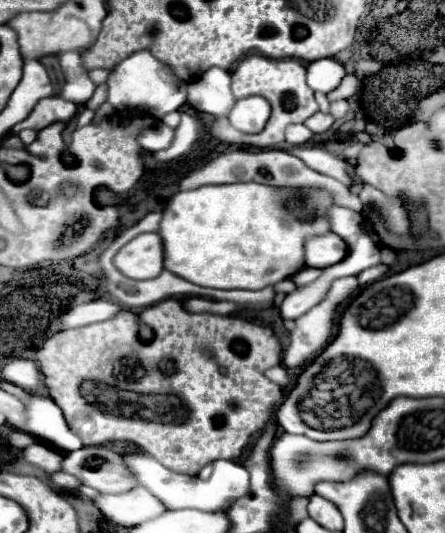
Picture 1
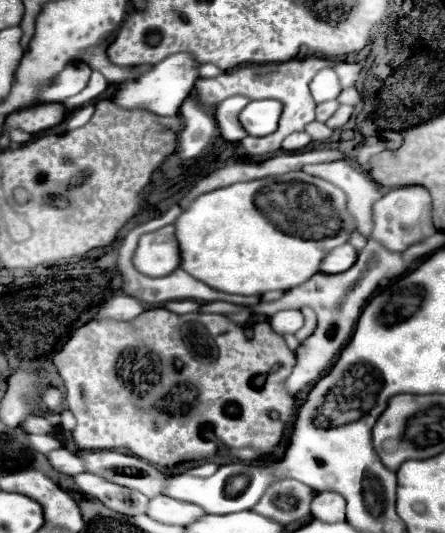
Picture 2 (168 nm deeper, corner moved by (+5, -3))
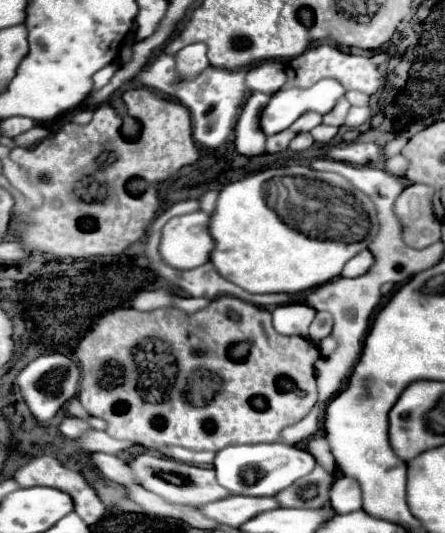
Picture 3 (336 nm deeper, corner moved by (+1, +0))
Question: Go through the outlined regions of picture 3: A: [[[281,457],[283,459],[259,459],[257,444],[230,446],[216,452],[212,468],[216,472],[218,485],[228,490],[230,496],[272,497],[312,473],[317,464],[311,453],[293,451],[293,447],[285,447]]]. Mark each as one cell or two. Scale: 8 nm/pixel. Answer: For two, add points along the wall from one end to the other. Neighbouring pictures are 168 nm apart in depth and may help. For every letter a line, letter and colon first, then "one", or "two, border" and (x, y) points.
A: one

